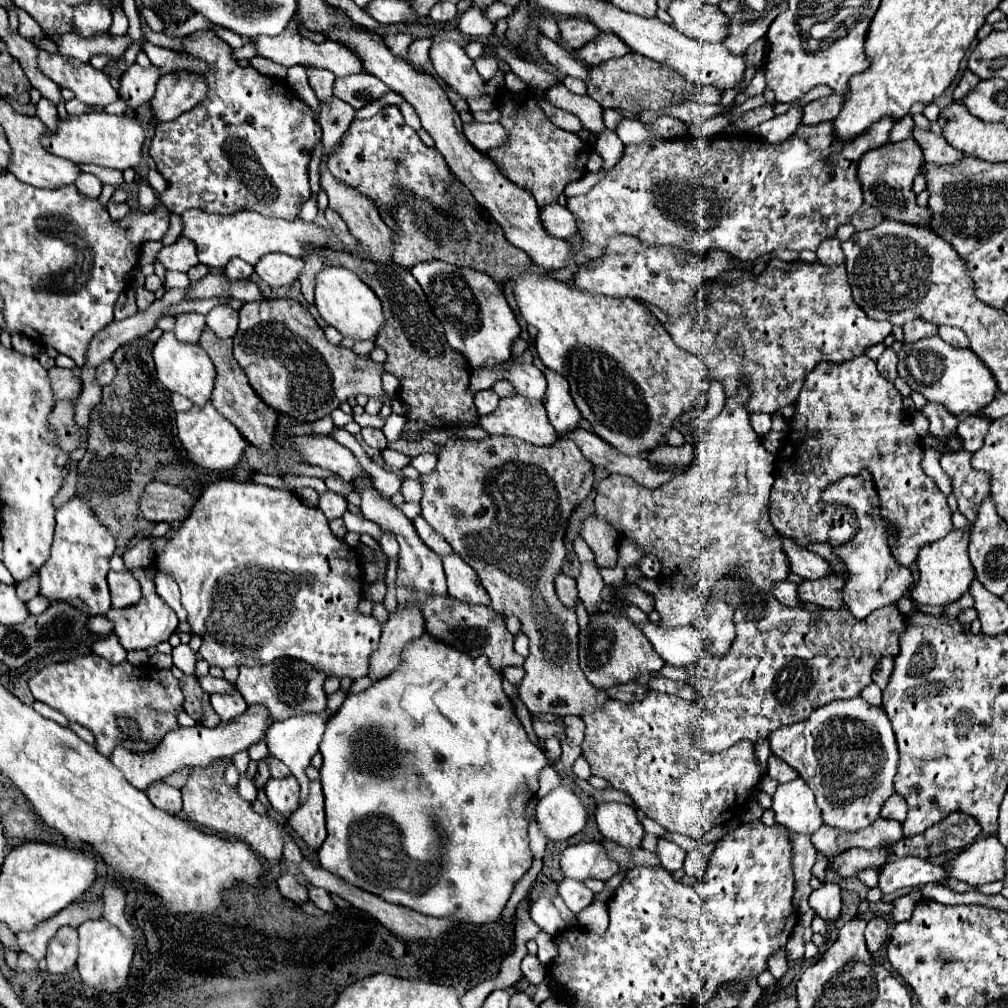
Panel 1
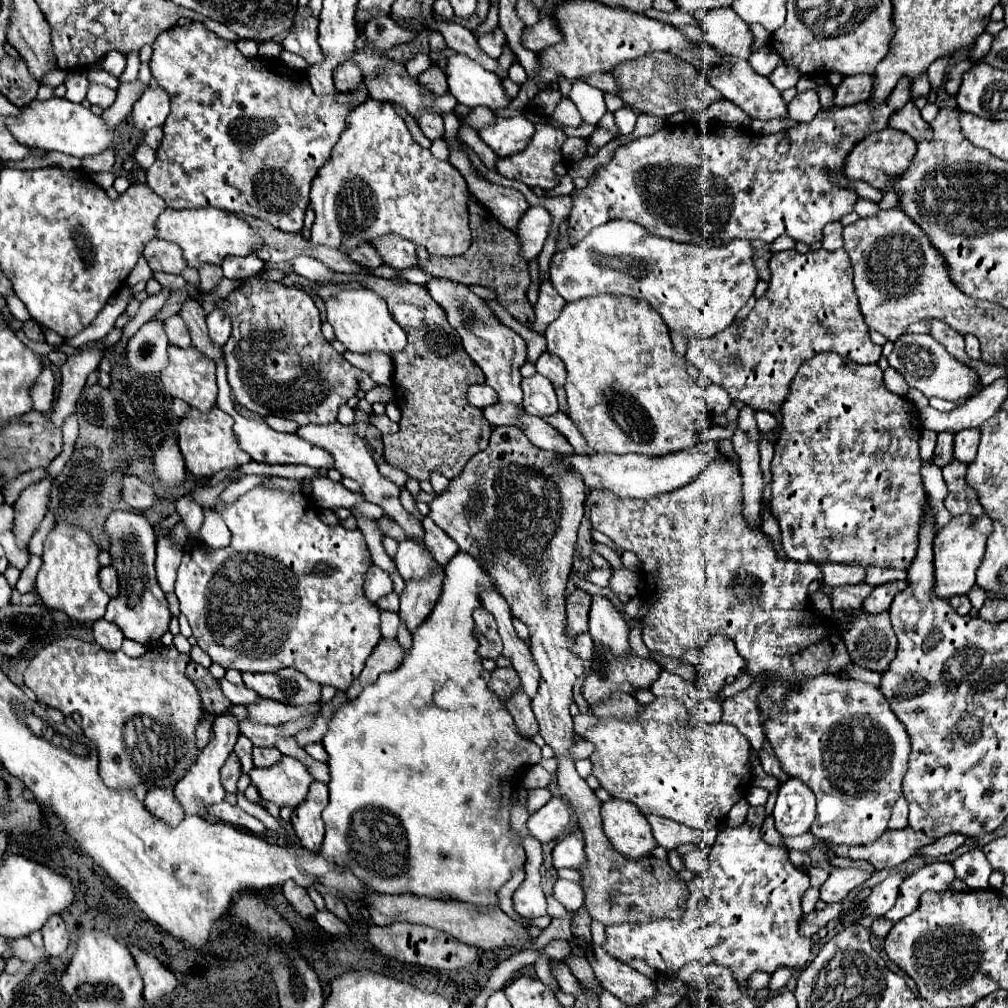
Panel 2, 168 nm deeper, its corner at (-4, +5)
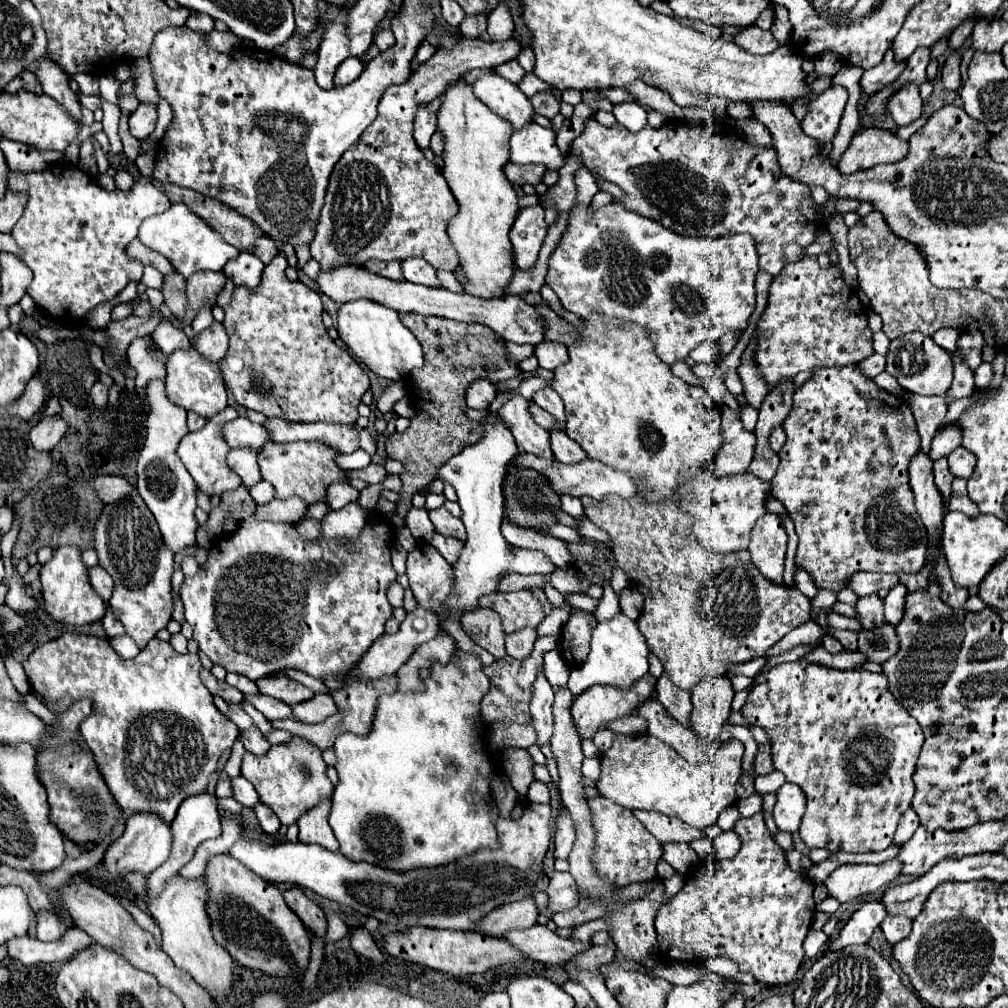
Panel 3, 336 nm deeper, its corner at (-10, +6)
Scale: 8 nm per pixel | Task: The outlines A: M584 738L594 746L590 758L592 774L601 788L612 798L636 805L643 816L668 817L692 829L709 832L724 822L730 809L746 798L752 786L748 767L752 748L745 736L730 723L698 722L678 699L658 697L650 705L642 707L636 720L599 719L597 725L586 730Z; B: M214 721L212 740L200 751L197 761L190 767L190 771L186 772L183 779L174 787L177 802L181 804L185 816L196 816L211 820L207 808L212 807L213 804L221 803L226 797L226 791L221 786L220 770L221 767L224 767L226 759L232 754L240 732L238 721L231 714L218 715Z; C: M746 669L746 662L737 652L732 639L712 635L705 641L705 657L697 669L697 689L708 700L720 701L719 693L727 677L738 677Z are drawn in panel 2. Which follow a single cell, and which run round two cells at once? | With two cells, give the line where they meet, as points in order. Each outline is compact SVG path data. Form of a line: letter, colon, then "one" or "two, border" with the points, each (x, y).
A: one
B: one
C: one

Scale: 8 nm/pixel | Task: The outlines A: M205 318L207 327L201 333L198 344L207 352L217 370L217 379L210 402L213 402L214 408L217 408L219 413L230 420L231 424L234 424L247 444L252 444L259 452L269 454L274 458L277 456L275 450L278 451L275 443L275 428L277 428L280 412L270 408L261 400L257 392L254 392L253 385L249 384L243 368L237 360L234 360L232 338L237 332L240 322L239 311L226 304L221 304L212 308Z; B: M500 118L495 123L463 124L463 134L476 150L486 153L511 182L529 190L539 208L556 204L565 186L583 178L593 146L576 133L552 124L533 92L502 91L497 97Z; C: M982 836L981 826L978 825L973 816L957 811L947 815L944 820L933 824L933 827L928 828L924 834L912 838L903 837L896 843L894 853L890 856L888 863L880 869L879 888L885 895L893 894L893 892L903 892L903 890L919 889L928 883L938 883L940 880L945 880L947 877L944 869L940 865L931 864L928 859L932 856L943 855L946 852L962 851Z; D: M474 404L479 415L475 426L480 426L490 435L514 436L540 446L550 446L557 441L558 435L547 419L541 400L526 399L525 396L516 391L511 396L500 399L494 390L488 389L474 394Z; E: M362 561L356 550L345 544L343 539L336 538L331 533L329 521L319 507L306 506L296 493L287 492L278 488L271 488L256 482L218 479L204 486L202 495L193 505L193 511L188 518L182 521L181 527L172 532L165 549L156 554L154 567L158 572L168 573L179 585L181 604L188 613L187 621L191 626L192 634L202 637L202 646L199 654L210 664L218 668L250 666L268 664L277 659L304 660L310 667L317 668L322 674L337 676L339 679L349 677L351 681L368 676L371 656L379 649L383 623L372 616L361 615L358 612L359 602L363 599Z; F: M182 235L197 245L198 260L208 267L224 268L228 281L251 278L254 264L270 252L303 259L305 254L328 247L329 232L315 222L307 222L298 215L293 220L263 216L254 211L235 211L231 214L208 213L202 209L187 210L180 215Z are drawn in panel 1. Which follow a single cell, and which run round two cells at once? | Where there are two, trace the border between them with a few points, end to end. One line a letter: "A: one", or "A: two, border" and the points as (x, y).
A: two, border (207, 327), (218, 337), (231, 338)
B: two, border (499, 121), (498, 123), (507, 133), (507, 139), (499, 145), (490, 147), (485, 152)
C: two, border (928, 858), (907, 854), (897, 857), (888, 863)
D: two, border (500, 399), (496, 409), (479, 416)
E: one
F: two, border (253, 265), (241, 257), (234, 256), (224, 267)

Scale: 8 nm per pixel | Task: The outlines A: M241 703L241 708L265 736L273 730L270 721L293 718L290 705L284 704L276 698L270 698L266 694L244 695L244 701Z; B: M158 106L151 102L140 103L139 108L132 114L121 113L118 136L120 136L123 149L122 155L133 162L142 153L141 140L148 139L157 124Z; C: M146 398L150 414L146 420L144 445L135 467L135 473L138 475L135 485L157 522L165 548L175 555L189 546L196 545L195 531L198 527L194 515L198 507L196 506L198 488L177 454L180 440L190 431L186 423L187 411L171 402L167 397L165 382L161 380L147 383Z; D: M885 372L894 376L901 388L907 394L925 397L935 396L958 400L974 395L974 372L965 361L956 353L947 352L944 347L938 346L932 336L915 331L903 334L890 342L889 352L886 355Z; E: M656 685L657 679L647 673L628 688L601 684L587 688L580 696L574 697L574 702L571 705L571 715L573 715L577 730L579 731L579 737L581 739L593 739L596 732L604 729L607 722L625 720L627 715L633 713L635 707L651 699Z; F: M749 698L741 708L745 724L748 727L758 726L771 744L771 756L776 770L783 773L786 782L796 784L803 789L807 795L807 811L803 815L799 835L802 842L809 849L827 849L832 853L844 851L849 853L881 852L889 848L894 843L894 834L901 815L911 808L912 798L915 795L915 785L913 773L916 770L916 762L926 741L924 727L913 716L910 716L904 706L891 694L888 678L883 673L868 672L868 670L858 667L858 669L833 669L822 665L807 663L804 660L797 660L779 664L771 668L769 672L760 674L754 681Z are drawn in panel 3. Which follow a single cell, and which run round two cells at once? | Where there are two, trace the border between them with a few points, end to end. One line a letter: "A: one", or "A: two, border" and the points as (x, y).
A: two, border (244, 701), (251, 703), (269, 721)
B: two, border (130, 115), (127, 120), (128, 131), (140, 140)
C: one
D: two, border (953, 353), (953, 378), (949, 391), (946, 394), (947, 397)
E: one
F: one

